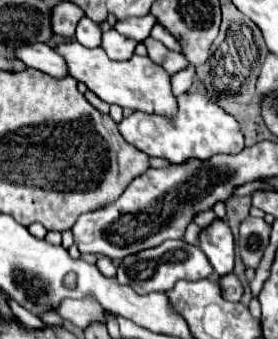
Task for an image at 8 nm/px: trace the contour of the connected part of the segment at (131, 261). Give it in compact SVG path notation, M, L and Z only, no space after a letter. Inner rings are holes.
M164 241L158 247L144 249L138 253L132 253L126 257L128 263L128 273L126 273L126 283L136 289L140 295L152 293L152 291L170 291L176 281L186 279L186 281L200 281L206 279L214 273L208 257L200 251L200 247L190 245L186 241Z

